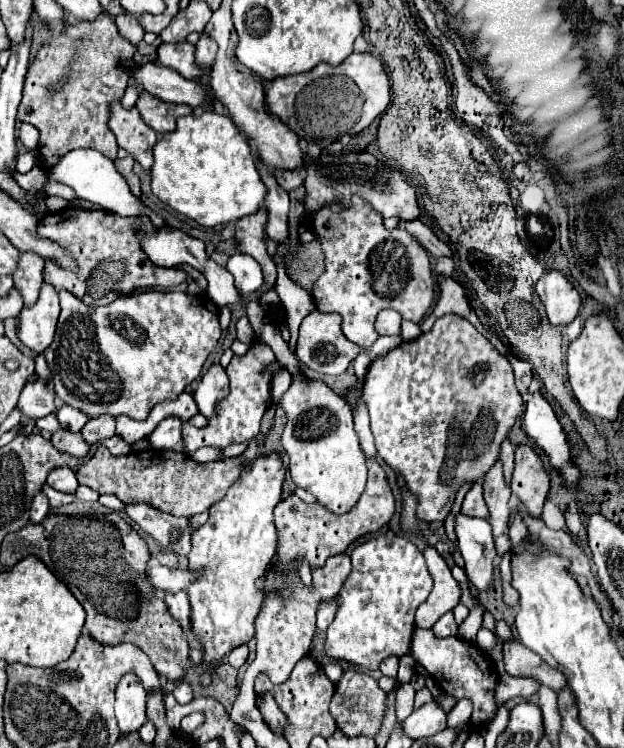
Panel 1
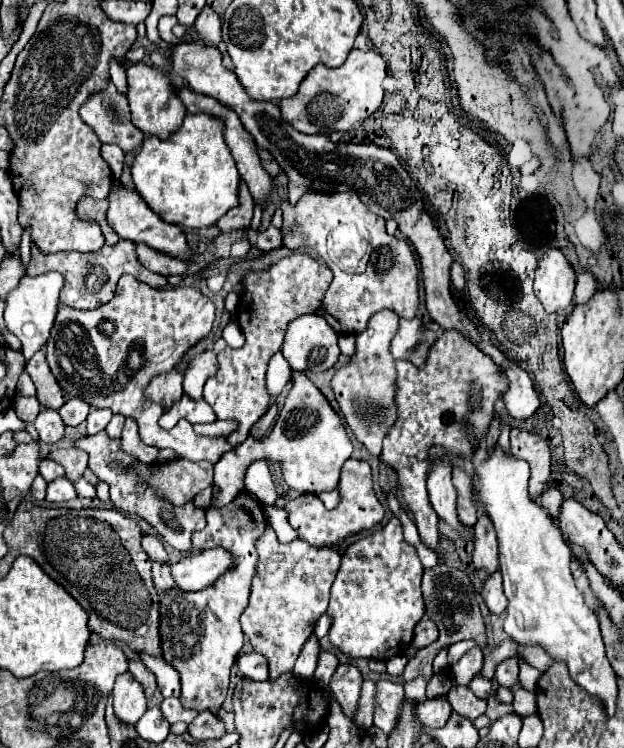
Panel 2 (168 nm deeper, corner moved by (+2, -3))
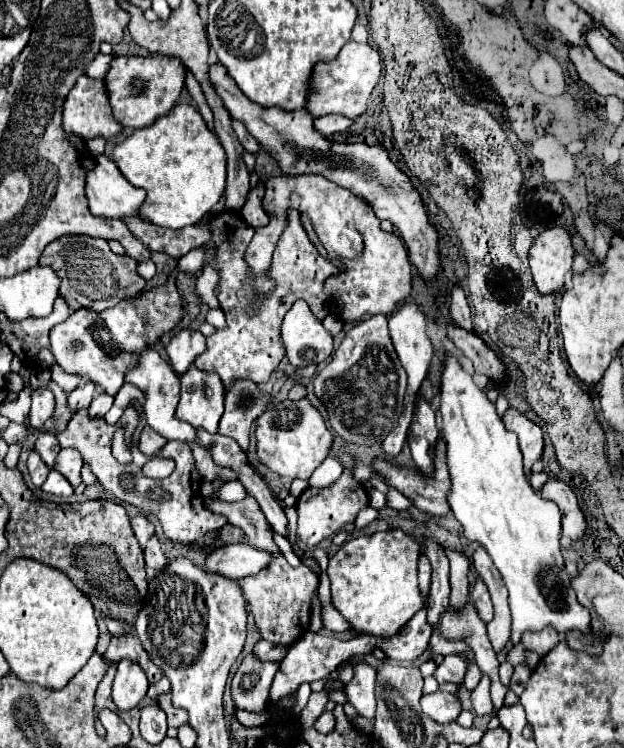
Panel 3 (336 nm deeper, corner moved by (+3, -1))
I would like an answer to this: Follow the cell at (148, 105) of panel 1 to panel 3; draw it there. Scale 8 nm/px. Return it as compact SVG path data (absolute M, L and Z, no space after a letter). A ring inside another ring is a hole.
M153 54L149 58L143 56L119 56L111 62L111 70L105 78L109 100L115 118L129 128L151 126L157 118L167 116L175 102L181 96L185 86L185 66L179 58L169 58L161 54Z

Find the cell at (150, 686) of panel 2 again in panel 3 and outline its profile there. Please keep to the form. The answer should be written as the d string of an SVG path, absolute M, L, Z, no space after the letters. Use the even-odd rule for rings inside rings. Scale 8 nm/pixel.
M125 626L125 636L111 640L111 644L109 644L107 652L105 652L105 658L111 660L111 662L119 662L123 658L131 658L133 662L139 662L139 666L143 668L143 672L147 674L151 684L157 682L163 676L163 672L149 660L149 656L143 650L139 638L135 636L135 630L129 628L129 626Z

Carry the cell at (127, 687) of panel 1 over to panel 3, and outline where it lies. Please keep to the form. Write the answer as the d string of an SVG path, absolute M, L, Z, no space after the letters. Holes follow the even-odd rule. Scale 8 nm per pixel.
M131 660L117 662L117 674L113 680L113 702L119 710L133 710L145 698L149 680L139 664Z

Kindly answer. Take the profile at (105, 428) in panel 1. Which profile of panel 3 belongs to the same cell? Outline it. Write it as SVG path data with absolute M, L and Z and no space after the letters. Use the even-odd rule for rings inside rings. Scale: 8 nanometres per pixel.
M99 394L89 406L89 414L91 418L103 418L111 406L113 406L113 398L109 394Z

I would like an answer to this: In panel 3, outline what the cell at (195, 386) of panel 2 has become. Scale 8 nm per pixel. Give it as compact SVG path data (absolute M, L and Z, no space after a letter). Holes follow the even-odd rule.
M183 330L183 332L175 334L171 338L171 342L167 344L167 354L169 354L169 362L171 362L173 370L179 376L185 374L185 370L191 368L191 364L205 350L205 346L207 346L205 336L201 332Z

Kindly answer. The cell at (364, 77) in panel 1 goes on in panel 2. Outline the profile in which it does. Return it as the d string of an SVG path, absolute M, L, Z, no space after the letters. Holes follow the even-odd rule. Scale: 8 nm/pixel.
M352 50L346 62L338 68L316 64L302 80L292 98L280 102L282 116L304 134L332 134L346 132L356 122L372 116L384 98L382 82L386 78L386 62L374 50Z

